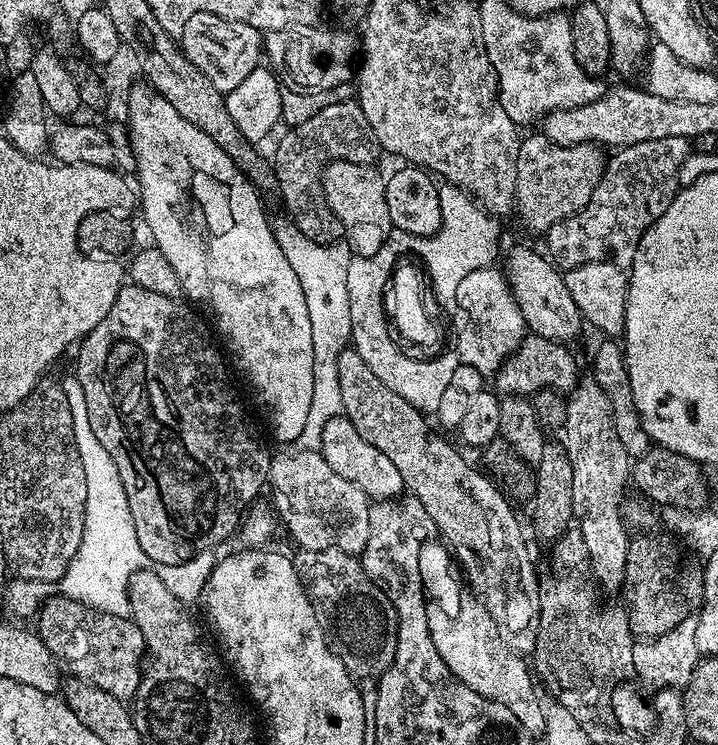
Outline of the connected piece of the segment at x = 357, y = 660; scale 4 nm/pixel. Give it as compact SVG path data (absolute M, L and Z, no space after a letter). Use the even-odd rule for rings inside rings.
M300 548L297 553L292 556L292 565L310 598L312 609L316 611L324 639L328 641L332 653L357 681L375 681L392 665L396 630L389 609L380 608L382 597L374 582L370 582L359 559L342 550Z

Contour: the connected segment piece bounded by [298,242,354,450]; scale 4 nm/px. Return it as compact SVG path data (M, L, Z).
M346 242L332 245L305 247L304 257L298 260L300 285L306 294L306 311L310 313L310 330L314 341L314 395L310 398L310 414L306 418L306 427L302 429L298 444L304 450L319 449L322 442L322 426L330 418L341 415L342 390L338 386L338 362L324 353L324 348L339 350L349 347L352 332L350 330L350 297L346 294L346 266L350 266L353 250Z

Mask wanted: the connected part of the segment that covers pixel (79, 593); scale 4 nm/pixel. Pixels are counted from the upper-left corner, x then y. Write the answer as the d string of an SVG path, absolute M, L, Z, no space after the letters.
M75 375L63 377L62 383L66 402L70 404L74 442L82 458L82 470L86 470L86 514L78 554L74 554L64 577L58 582L58 592L99 612L124 616L130 599L131 576L143 564L149 563L148 555L142 546L138 546L138 534L134 534L134 518L130 518L130 502L126 498L118 466L114 466L114 458L110 458L106 446L98 442L90 426L90 414L86 414L86 394L82 394L82 386Z

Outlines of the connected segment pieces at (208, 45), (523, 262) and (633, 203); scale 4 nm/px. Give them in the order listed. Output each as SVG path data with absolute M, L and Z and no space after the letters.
M219 12L194 14L194 18L190 18L190 22L186 22L184 29L178 33L178 43L184 57L194 66L198 66L198 70L202 70L202 74L206 74L206 78L210 78L210 82L214 84L214 90L225 94L234 90L234 86L238 86L238 82L242 82L242 78L246 78L246 74L250 74L262 64L261 29L250 26L246 22L229 20L227 15Z
M532 248L510 249L508 252L508 265L503 265L502 271L508 277L508 285L518 302L518 310L522 310L525 329L531 335L541 336L547 340L572 342L568 340L574 339L579 334L582 317L574 306L574 298L570 298L570 294L564 285L564 272L547 255L541 254L539 256Z
M686 137L638 142L630 150L613 151L610 159L604 165L604 176L596 187L594 202L589 204L583 212L577 212L576 215L550 226L550 230L546 234L547 255L565 269L577 268L586 262L610 262L619 268L631 269L642 234L655 220L662 218L666 206L670 206L670 202L681 187L679 168L689 153L690 140Z

